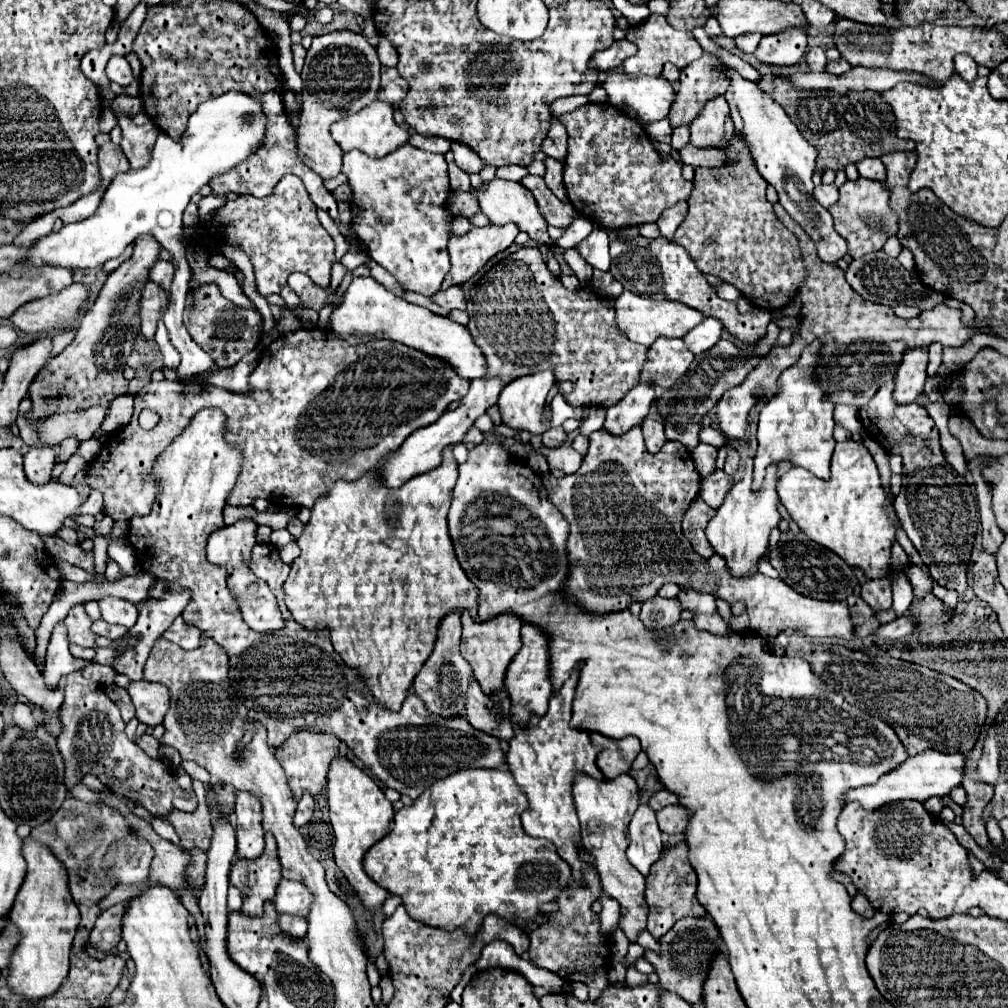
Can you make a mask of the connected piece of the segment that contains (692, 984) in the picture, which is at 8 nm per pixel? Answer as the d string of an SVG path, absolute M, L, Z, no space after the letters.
M684 917L676 921L664 937L660 937L658 945L660 945L660 953L646 949L644 959L654 965L660 983L668 991L678 993L690 1005L702 1001L704 981L708 979L712 961L722 953L722 939L714 921L708 917Z

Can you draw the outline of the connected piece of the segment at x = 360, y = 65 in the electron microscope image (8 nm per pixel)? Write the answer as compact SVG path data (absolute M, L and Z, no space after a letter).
M338 29L314 37L302 69L302 81L304 105L300 113L300 127L296 129L300 159L322 179L330 179L340 173L344 155L340 145L330 135L330 125L346 115L360 111L378 97L380 61L376 47L372 47L362 33L350 29Z

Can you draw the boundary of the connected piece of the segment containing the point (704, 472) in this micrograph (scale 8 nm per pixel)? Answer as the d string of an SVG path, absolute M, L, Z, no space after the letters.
M700 443L694 451L692 451L692 459L696 465L696 471L700 473L700 477L708 477L714 469L716 469L716 447Z

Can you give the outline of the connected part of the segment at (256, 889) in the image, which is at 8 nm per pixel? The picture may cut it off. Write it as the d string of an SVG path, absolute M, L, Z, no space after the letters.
M266 833L266 847L264 853L256 859L242 859L236 857L230 869L230 883L240 885L240 889L248 889L250 893L242 905L244 913L260 915L262 903L272 899L276 893L276 885L282 879L280 861L276 857L276 841L272 833Z

